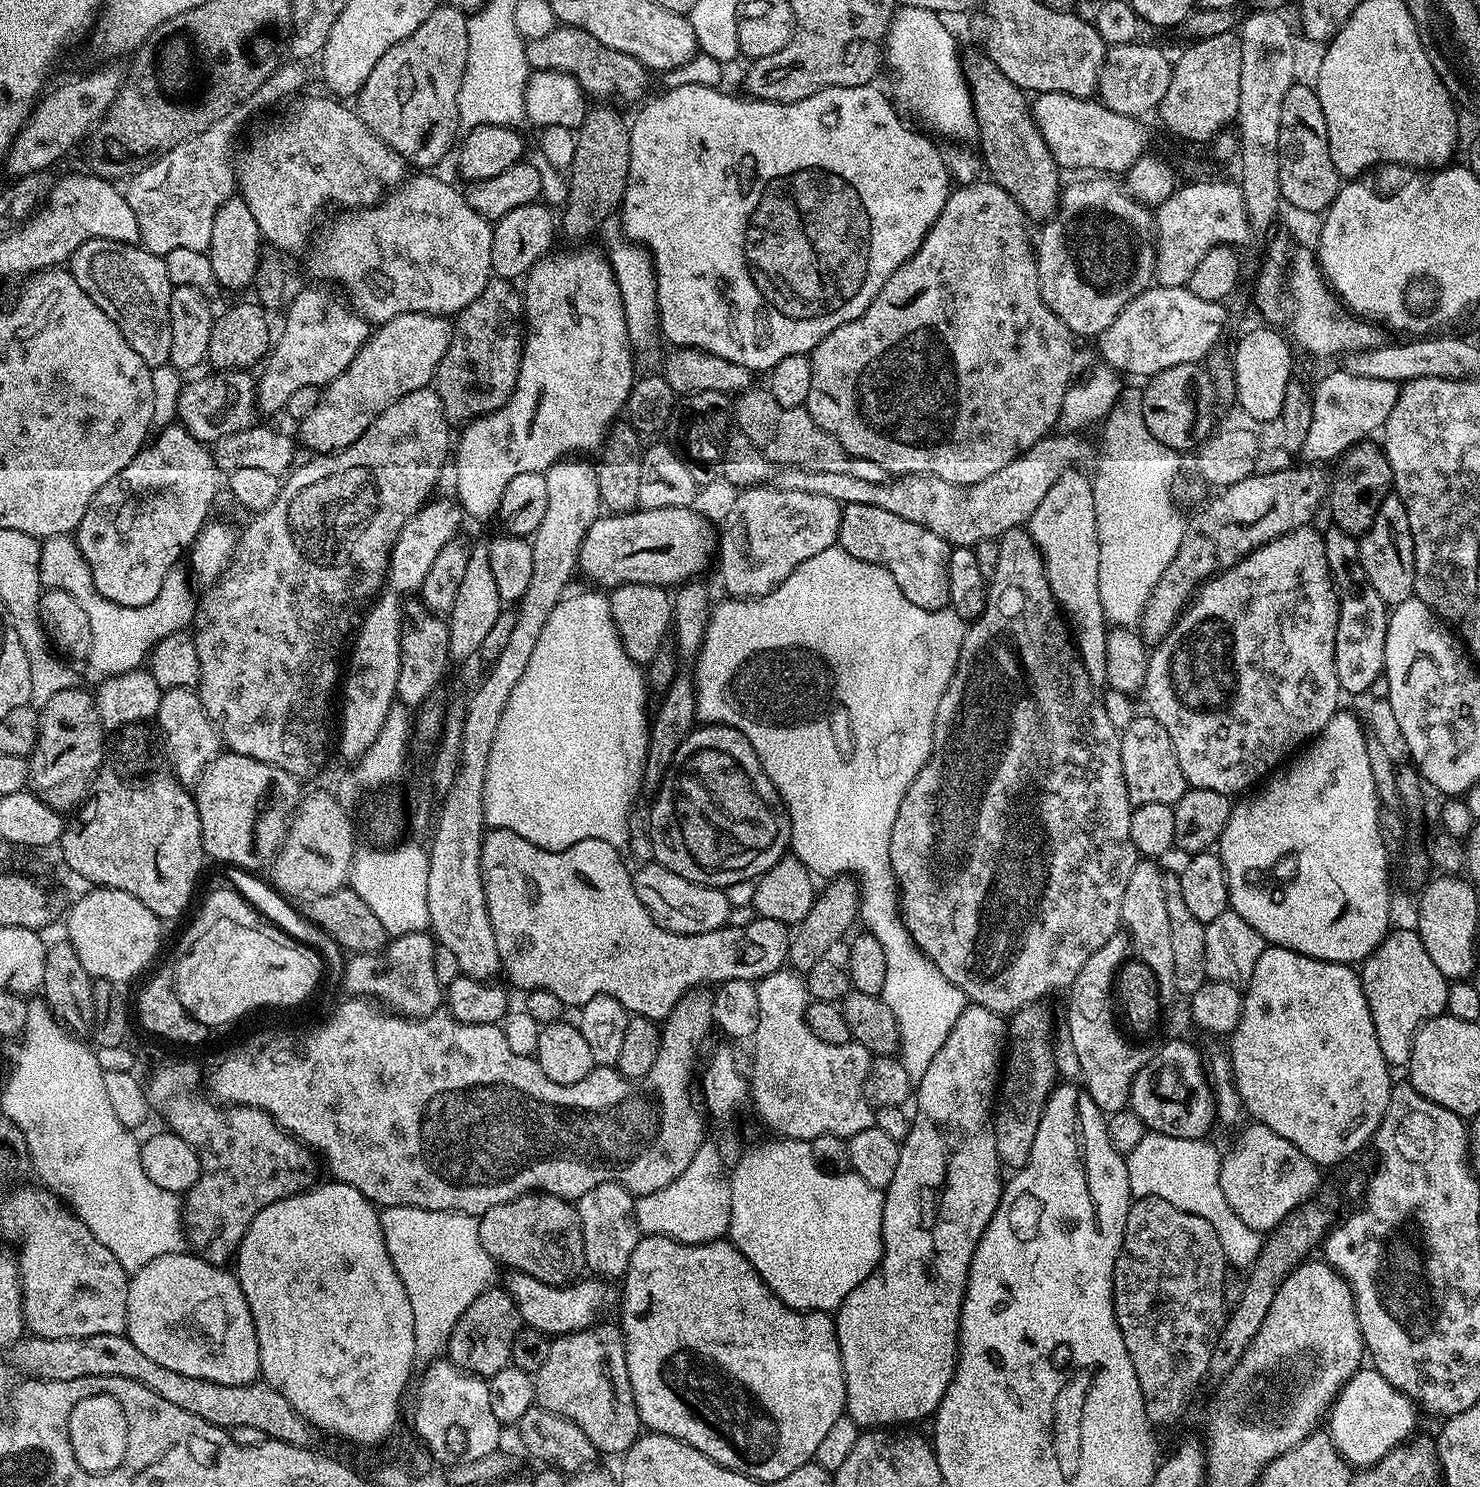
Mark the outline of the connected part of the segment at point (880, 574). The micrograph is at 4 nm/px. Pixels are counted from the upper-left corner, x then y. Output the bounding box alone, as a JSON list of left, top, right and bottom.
[694,546,966,1082]

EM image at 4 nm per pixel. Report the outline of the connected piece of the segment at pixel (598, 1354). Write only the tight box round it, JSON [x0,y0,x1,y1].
[534,1322,641,1454]

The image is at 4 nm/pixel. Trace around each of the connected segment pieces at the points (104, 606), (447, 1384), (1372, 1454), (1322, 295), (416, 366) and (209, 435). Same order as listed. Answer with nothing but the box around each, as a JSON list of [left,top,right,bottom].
[[40,535,194,682],[416,1358,502,1461],[1326,1366,1418,1470],[1286,250,1385,358],[299,312,453,454],[176,370,257,446]]

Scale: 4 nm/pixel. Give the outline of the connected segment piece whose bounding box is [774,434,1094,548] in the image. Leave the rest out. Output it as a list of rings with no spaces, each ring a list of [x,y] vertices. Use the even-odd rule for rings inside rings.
[[[1049,434],[1030,446],[1030,450],[1014,458],[1014,462],[1002,466],[998,474],[990,474],[990,478],[973,484],[942,482],[942,478],[926,474],[896,476],[879,484],[854,478],[854,474],[847,470],[819,472],[783,466],[775,469],[774,484],[782,491],[825,495],[841,506],[878,506],[878,510],[890,510],[890,514],[898,514],[898,518],[906,518],[906,522],[926,526],[926,530],[938,534],[938,538],[945,540],[952,548],[975,548],[983,540],[999,541],[1010,530],[1027,525],[1034,510],[1038,510],[1038,502],[1046,498],[1046,490],[1058,482],[1061,474],[1080,466],[1091,452],[1093,455],[1093,445],[1091,448],[1082,437],[1080,434]]]

